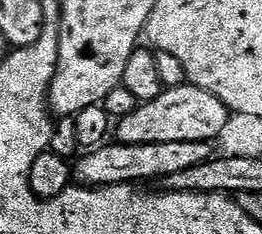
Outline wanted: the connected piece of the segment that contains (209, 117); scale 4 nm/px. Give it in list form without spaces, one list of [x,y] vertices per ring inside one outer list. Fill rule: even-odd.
[[[178,85],[172,89],[164,88],[163,94],[152,101],[144,101],[133,111],[133,115],[125,115],[118,118],[113,129],[113,137],[118,144],[136,145],[137,143],[185,143],[186,141],[210,141],[214,142],[224,130],[229,116],[229,110],[217,95],[209,91],[199,89],[196,85]]]

